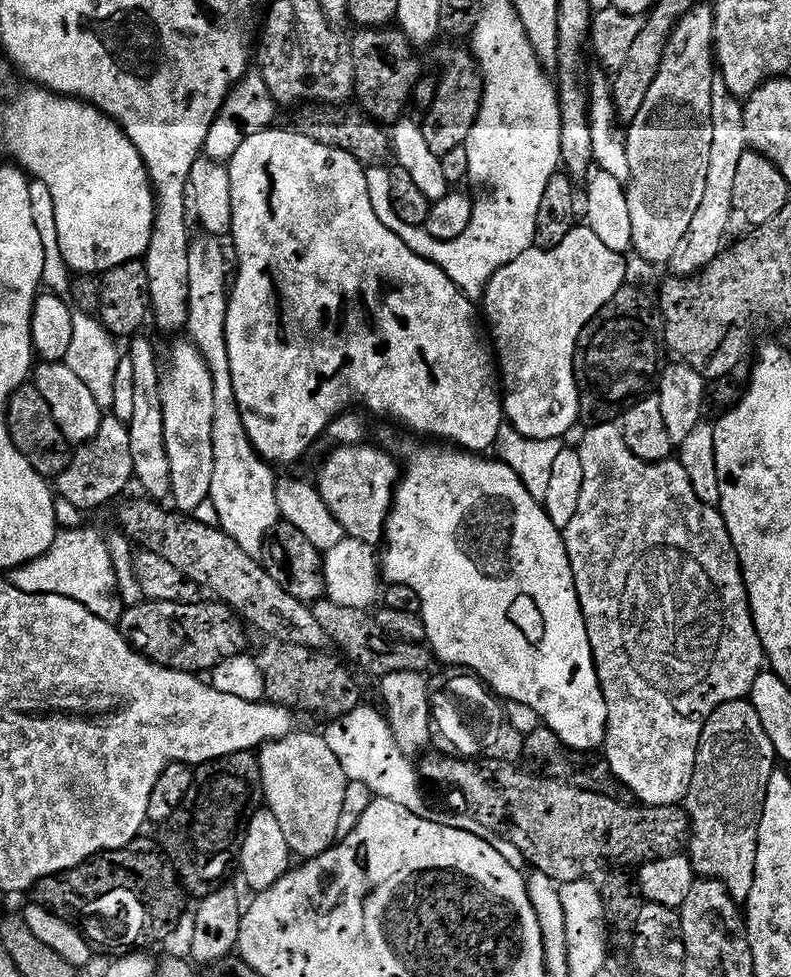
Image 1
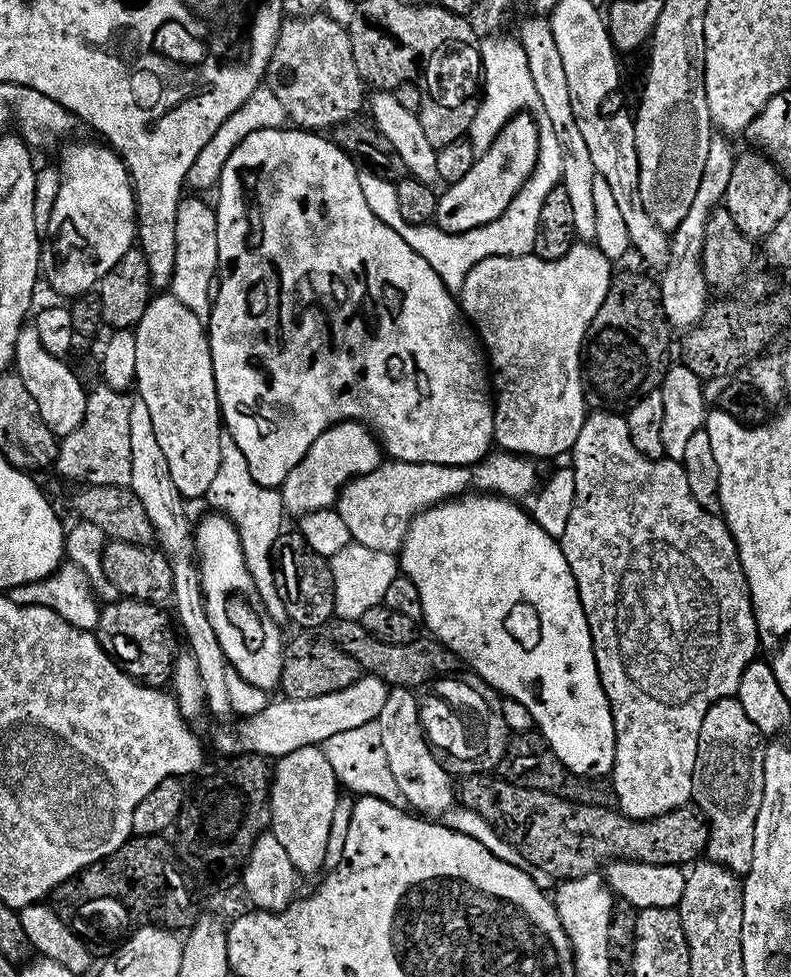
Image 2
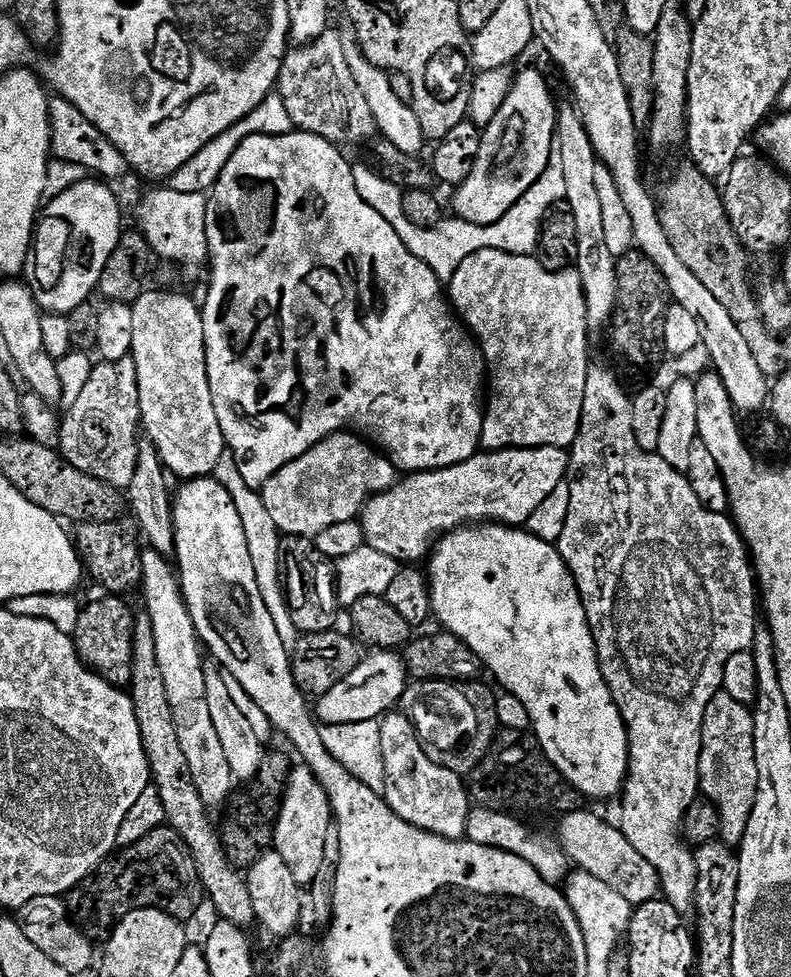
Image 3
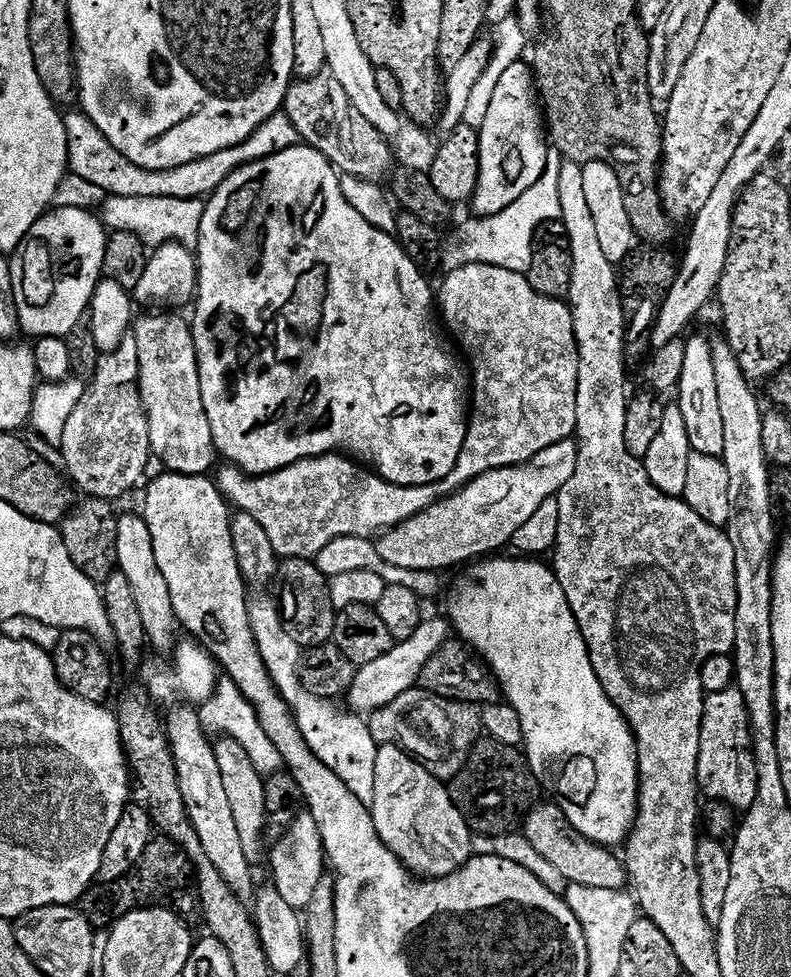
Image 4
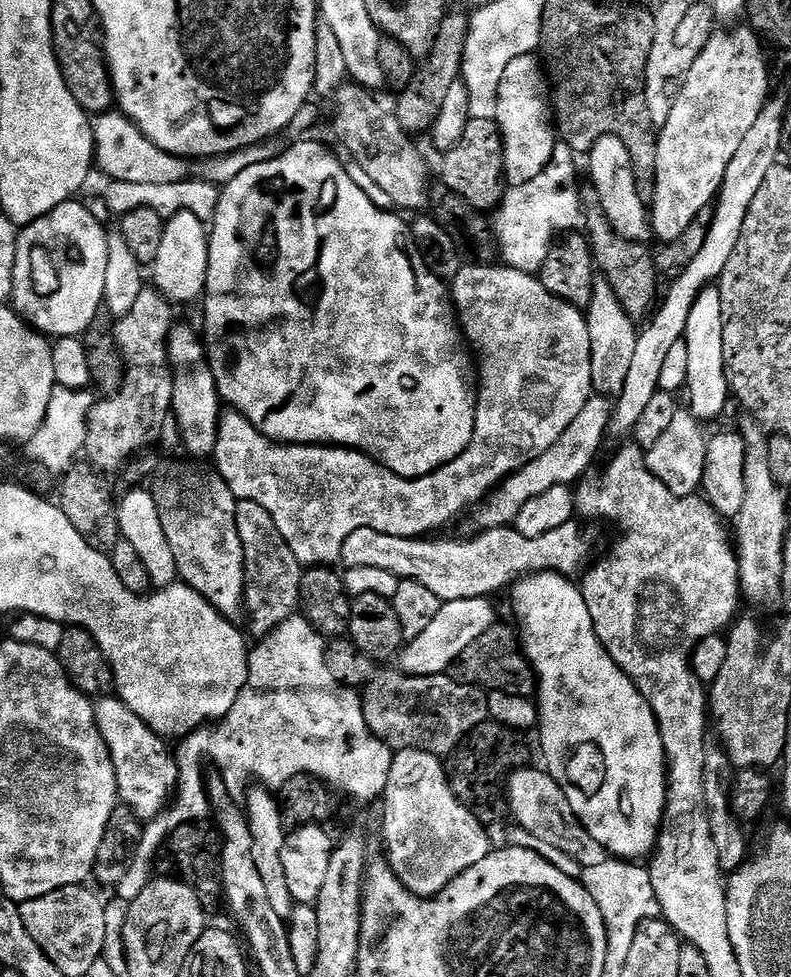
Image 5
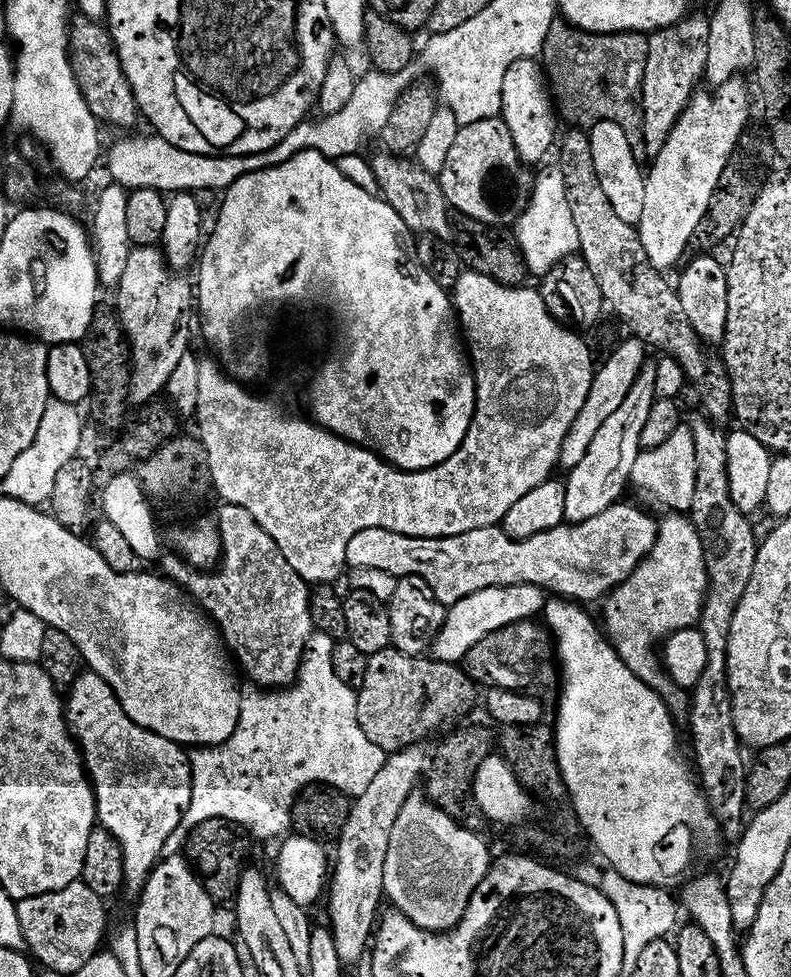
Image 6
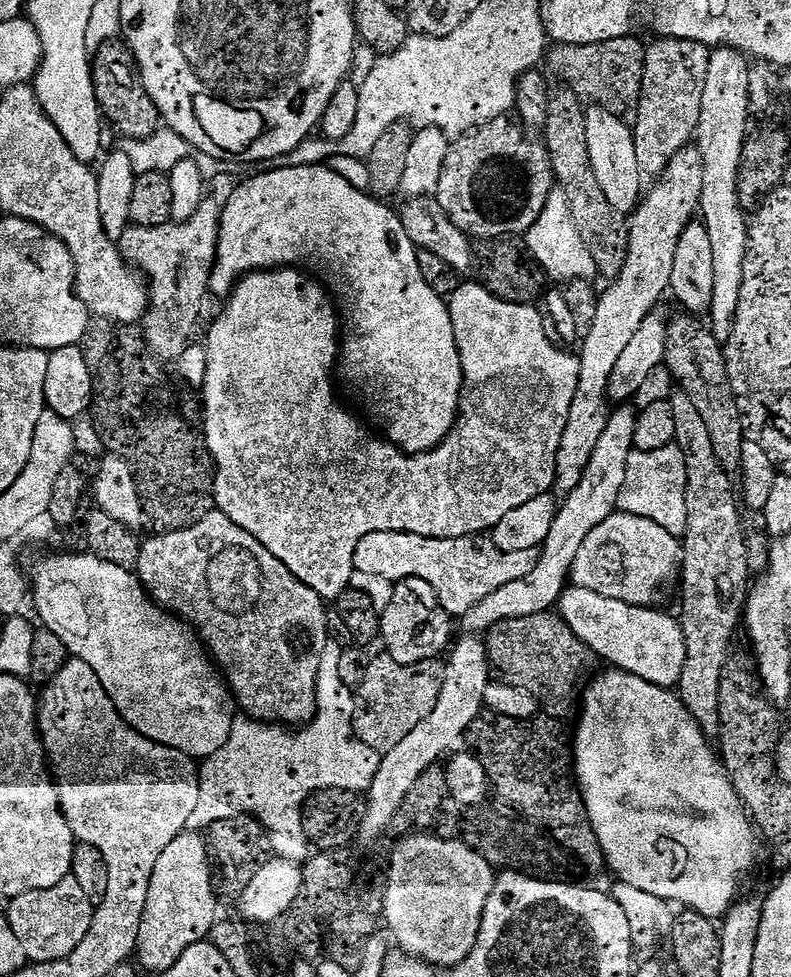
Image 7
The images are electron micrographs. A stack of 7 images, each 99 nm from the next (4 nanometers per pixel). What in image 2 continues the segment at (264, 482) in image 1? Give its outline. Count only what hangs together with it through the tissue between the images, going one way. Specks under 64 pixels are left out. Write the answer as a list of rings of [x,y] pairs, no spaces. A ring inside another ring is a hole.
[[[198,196],[185,197],[177,210],[175,226],[175,274],[171,294],[203,322],[212,314],[214,287],[220,272],[218,226],[215,209]],[[224,434],[221,438],[222,457],[220,469],[215,477],[206,500],[210,502],[211,509],[218,511],[228,517],[241,537],[241,546],[243,547],[243,554],[247,568],[255,582],[255,588],[260,596],[260,602],[264,605],[266,612],[271,616],[274,623],[279,626],[284,626],[289,623],[285,602],[279,598],[279,590],[277,590],[277,583],[275,581],[274,569],[274,548],[275,543],[280,535],[284,532],[284,518],[286,519],[286,511],[283,504],[282,493],[279,489],[268,488],[256,484],[253,480],[253,475],[250,474],[249,463],[243,457],[242,452],[238,450],[237,443],[234,442],[232,436]]]

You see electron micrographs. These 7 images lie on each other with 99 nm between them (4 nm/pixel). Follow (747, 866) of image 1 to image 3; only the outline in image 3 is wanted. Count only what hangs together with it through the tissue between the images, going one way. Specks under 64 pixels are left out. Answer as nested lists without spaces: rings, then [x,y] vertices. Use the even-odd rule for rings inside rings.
[[[721,690],[706,706],[706,718],[702,722],[702,754],[700,755],[700,790],[703,799],[716,804],[720,815],[720,840],[729,846],[739,846],[744,841],[750,818],[754,814],[754,806],[758,798],[758,758],[754,730],[756,717],[753,709],[747,704],[738,702],[726,691]]]

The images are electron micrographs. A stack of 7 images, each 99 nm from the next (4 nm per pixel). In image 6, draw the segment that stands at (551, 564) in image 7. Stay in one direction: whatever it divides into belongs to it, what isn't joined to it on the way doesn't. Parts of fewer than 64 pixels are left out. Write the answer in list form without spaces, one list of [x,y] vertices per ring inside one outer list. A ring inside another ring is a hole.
[[[646,366],[640,376],[630,386],[630,394],[622,401],[622,406],[606,418],[606,422],[594,434],[594,442],[590,442],[590,450],[586,450],[586,458],[578,462],[568,473],[565,483],[566,512],[565,521],[569,524],[581,524],[584,520],[598,518],[602,510],[610,510],[610,506],[621,503],[624,487],[629,487],[634,462],[638,462],[642,447],[640,435],[651,416],[651,408],[657,404],[655,394],[655,367]],[[515,584],[490,590],[478,590],[478,594],[470,594],[470,598],[462,598],[462,602],[448,608],[448,617],[442,630],[432,641],[431,659],[440,660],[443,664],[459,665],[486,638],[486,634],[494,634],[494,630],[502,630],[502,626],[510,626],[519,620],[530,620],[543,613],[546,603],[546,592],[533,584]]]

